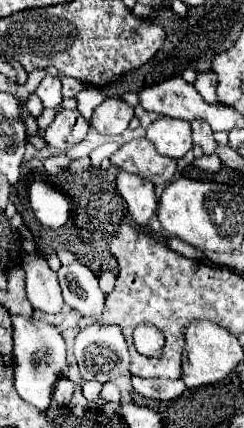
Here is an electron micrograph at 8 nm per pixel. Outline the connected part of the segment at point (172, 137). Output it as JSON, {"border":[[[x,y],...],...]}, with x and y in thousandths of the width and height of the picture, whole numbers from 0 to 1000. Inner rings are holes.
{"border":[[[652,273],[602,297],[602,325],[635,339],[635,348],[684,367],[734,371],[783,343],[783,292],[709,273]]]}

